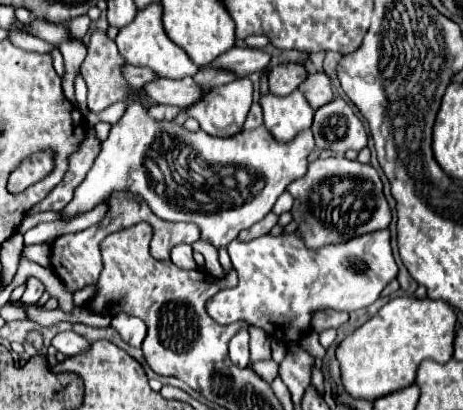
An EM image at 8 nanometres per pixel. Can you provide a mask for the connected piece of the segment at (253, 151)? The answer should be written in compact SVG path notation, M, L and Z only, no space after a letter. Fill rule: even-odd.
M135 103L135 105L129 105L127 111L125 111L125 115L123 115L123 119L111 127L111 133L109 133L109 137L103 141L101 153L97 155L97 159L95 159L91 171L87 173L85 181L75 189L73 199L61 209L61 221L71 221L71 219L75 219L75 217L79 217L79 215L83 215L83 213L89 213L91 209L95 209L97 205L101 205L103 201L107 201L115 191L129 191L129 193L141 195L157 217L161 217L161 219L165 219L165 221L189 221L189 223L195 223L195 225L199 225L199 229L201 229L201 239L203 239L203 241L209 241L209 243L211 243L213 247L217 247L217 249L219 249L219 247L227 247L233 239L237 239L237 235L239 235L243 229L249 229L251 225L255 225L257 221L261 221L261 219L271 211L271 207L275 205L277 197L285 191L285 187L287 187L293 179L301 177L301 175L307 171L307 155L309 155L313 149L315 149L315 141L313 141L311 129L299 133L299 135L295 137L295 143L279 143L279 141L275 141L273 135L271 135L265 127L257 127L257 129L253 129L253 131L241 131L241 133L237 133L237 135L233 135L233 137L229 137L229 139L221 139L221 137L207 135L205 131L191 133L191 131L187 131L185 127L181 127L181 125L177 125L177 123L171 123L171 121L153 121L153 119L149 119L149 117L145 115L145 107L139 105L139 103Z

